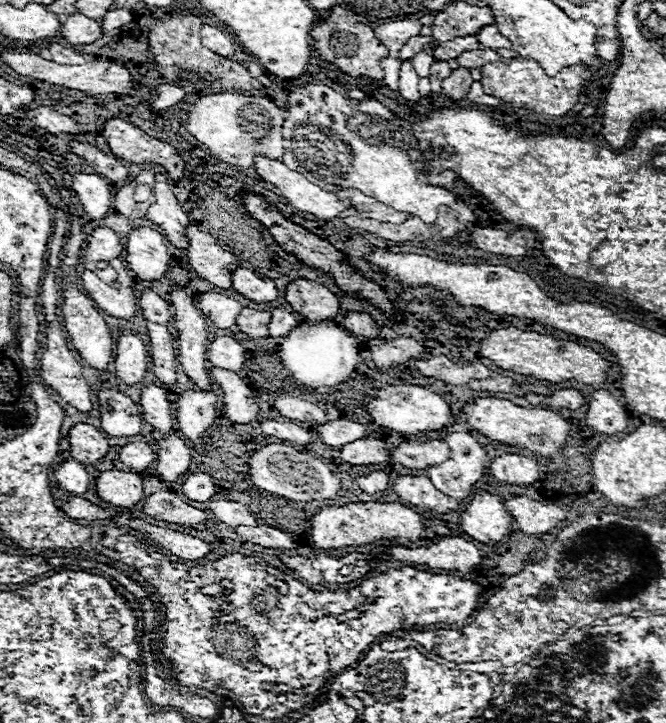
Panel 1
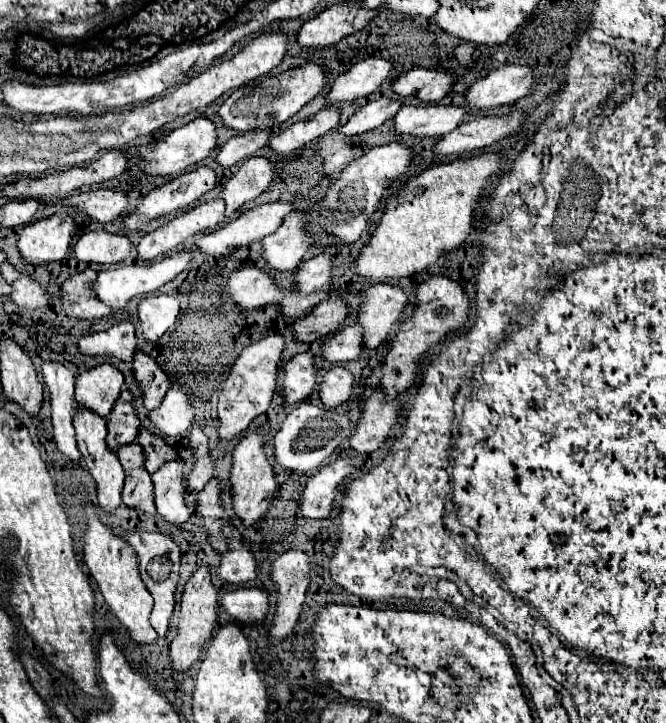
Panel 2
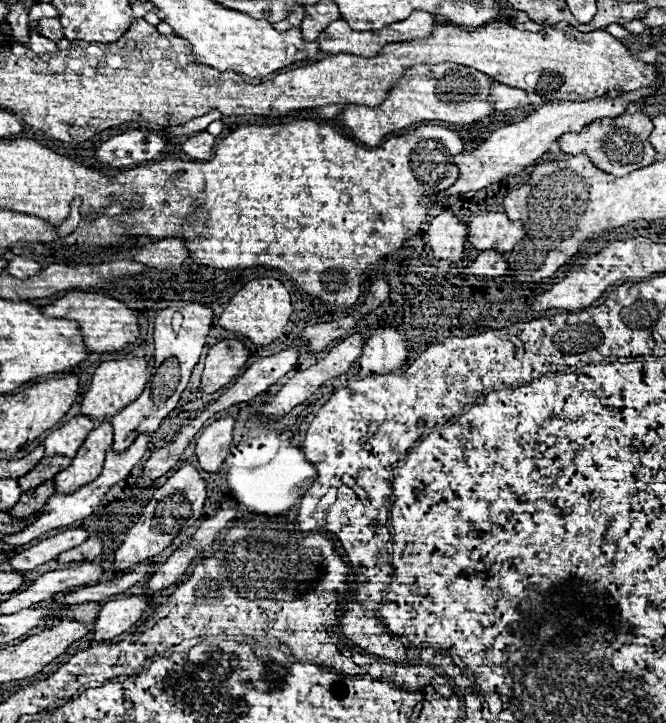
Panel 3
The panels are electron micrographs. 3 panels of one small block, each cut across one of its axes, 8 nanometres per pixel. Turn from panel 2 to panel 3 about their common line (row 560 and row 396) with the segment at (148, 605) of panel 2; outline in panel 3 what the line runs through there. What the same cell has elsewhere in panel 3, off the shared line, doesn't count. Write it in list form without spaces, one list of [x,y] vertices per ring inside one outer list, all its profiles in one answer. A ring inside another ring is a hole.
[[[144,358],[102,362],[96,368],[96,372],[92,376],[90,390],[86,392],[86,396],[84,396],[82,404],[80,404],[80,414],[90,416],[96,424],[102,424],[102,420],[110,420],[122,408],[126,408],[126,404],[134,402],[142,394],[142,388],[146,386],[146,382],[148,382],[148,366],[146,366]]]

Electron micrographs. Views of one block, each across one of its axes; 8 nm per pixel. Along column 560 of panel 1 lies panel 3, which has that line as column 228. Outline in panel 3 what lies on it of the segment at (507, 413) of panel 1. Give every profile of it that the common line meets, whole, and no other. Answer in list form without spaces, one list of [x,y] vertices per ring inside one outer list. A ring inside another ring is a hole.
[[[220,418],[208,428],[202,430],[202,434],[196,440],[196,460],[204,472],[216,472],[220,464],[226,460],[230,442],[232,442],[232,428],[234,418]]]

